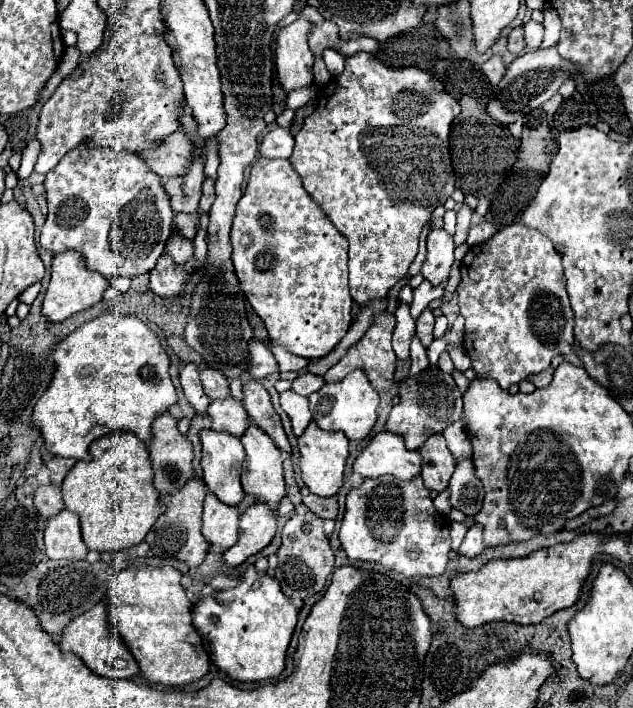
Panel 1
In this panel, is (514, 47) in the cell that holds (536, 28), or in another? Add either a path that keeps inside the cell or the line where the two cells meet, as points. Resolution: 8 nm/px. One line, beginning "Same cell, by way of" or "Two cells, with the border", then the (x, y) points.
Two cells, with the border (522, 26), (524, 39), (527, 46), (526, 50)

